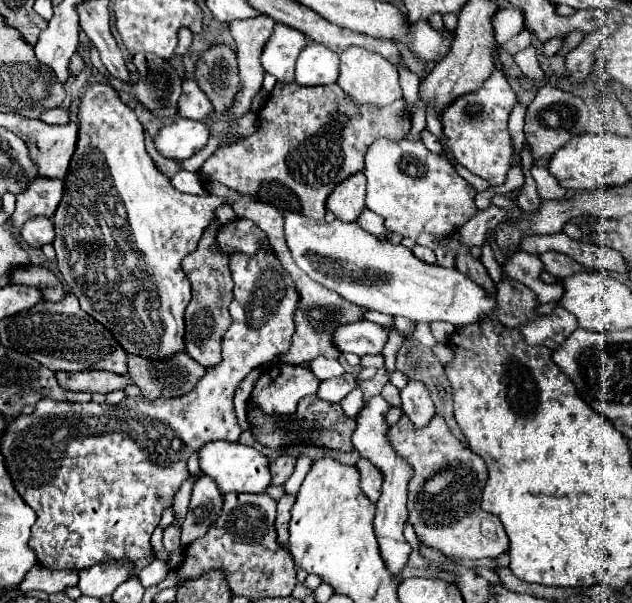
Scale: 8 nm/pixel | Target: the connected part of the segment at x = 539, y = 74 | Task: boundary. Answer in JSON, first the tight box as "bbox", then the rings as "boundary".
{"bbox":[514,45,544,79],"boundary":[[[532,45],[526,47],[526,49],[522,49],[522,51],[518,51],[514,55],[514,61],[522,69],[524,75],[528,75],[532,79],[542,79],[544,77],[544,71],[540,69],[540,65],[536,61],[536,49]]]}

